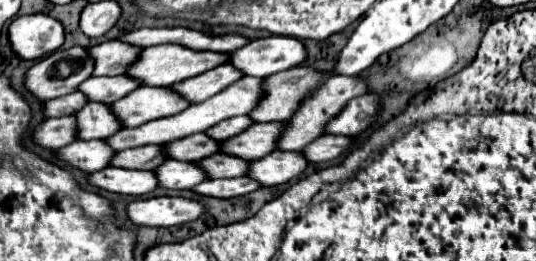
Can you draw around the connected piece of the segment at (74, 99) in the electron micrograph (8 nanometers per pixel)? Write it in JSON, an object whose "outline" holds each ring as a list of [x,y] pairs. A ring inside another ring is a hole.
{"outline":[[[71,92],[53,100],[47,100],[43,104],[43,116],[45,118],[53,118],[53,116],[71,116],[75,114],[79,108],[83,108],[87,104],[87,98],[81,92]]]}

